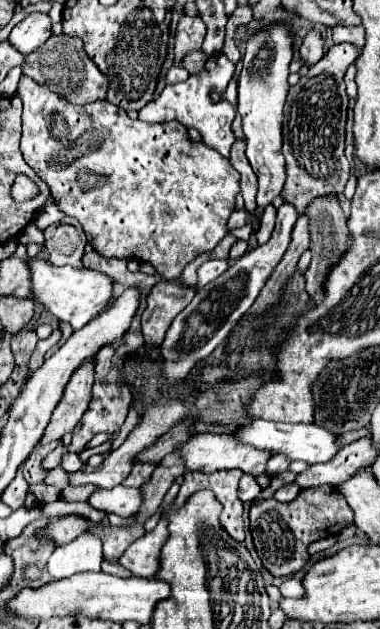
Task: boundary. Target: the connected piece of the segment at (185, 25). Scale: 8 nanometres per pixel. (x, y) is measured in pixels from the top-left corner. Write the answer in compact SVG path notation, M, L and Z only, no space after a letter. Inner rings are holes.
M182 16L178 22L178 30L176 30L176 42L174 42L174 64L180 66L184 54L188 54L190 50L200 50L202 40L206 36L206 26L202 22L202 18L192 18L192 16Z

